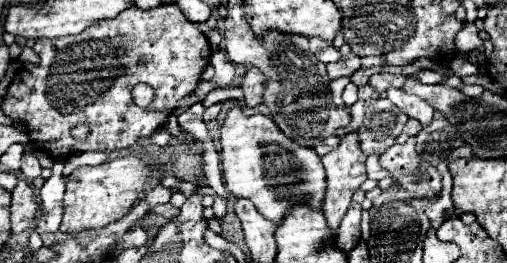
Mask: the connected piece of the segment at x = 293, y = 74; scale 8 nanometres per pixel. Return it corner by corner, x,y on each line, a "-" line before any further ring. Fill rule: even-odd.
226,19
224,41
228,59
232,63
256,67
268,77
268,85
264,89
264,105
270,109
270,115
282,133
292,141
314,147
316,141
326,139
334,133
334,129
350,123
346,109
332,103
332,79
326,73
326,65
310,53
306,37
294,37
276,31
270,31
264,37
256,37
246,19

